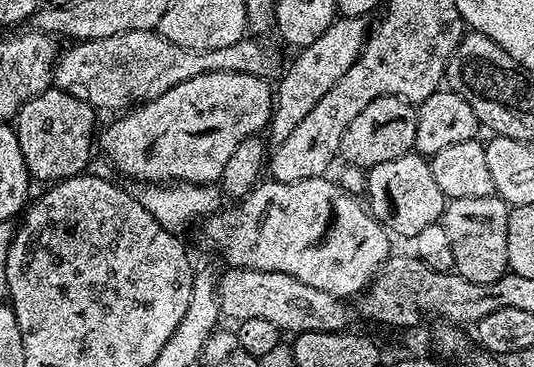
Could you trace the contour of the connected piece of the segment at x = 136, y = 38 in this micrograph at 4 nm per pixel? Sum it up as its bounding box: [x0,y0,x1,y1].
[53,30,279,113]

